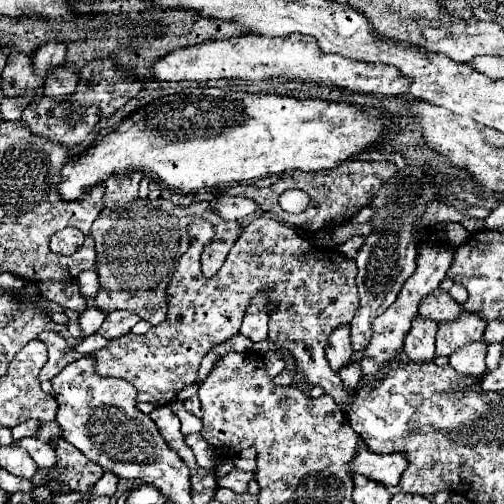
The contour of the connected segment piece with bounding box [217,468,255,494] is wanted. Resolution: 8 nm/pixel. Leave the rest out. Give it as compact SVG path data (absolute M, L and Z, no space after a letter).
M231 470L225 478L221 478L217 484L219 487L228 488L237 492L237 494L243 494L247 492L247 484L255 478L255 472L243 472L243 470Z

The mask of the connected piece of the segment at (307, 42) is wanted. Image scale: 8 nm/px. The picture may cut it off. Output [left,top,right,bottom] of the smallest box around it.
[147,34,409,96]

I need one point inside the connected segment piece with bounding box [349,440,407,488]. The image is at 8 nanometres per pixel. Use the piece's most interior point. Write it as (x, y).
(386, 469)

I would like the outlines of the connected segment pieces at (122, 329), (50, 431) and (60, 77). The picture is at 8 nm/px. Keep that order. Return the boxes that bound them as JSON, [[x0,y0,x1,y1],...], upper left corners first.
[[101,310,141,340],[35,420,61,444],[45,68,77,102]]

